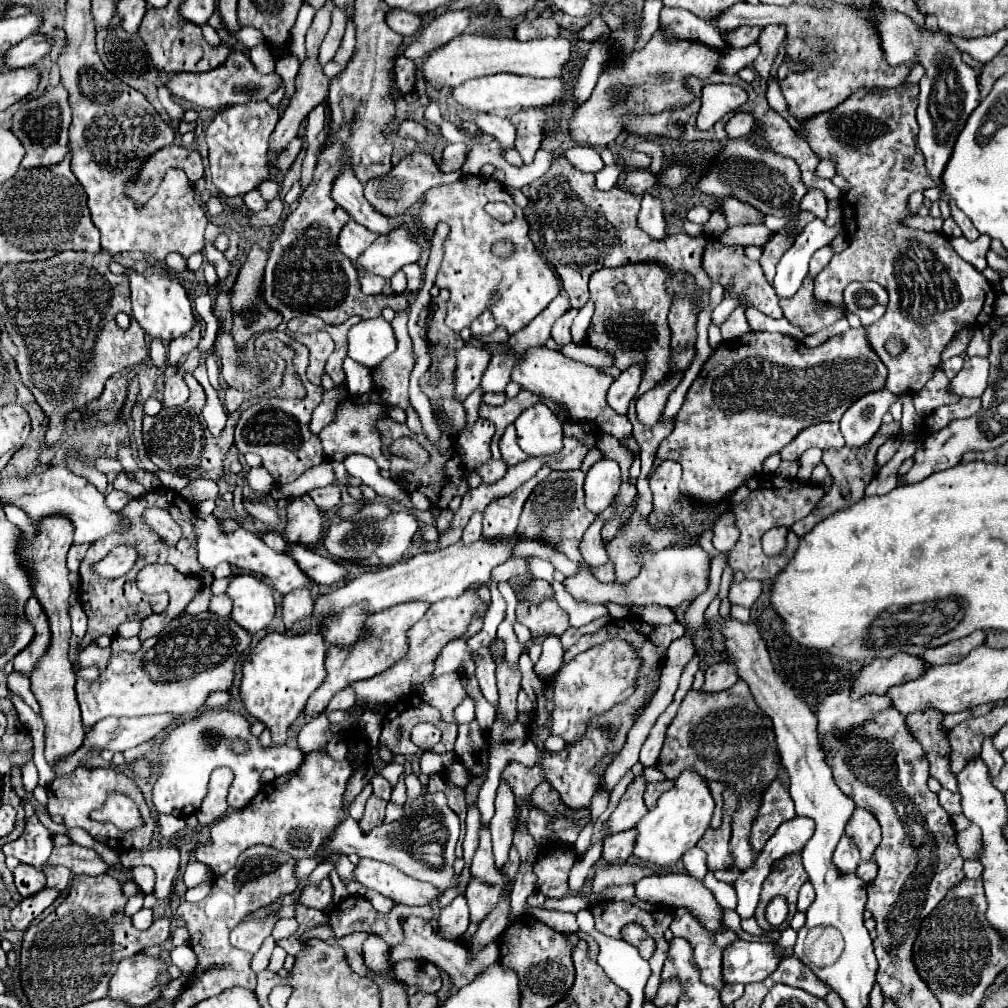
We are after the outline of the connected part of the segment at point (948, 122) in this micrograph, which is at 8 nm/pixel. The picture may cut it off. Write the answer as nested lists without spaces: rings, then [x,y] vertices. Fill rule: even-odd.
[[[877,11],[875,13],[875,21],[877,21],[877,31],[881,35],[883,49],[885,49],[889,65],[901,65],[901,63],[917,57],[917,63],[927,69],[927,75],[921,79],[921,121],[919,121],[921,131],[919,131],[919,147],[921,147],[921,151],[925,155],[929,175],[941,185],[941,173],[943,173],[943,169],[945,169],[945,165],[947,165],[947,161],[951,157],[953,145],[955,145],[961,129],[965,127],[967,117],[971,115],[971,111],[981,101],[979,85],[977,85],[977,73],[969,65],[965,65],[961,61],[959,49],[949,41],[949,37],[945,33],[931,33],[925,27],[917,27],[917,25],[913,25],[913,21],[909,21],[909,17],[901,15],[901,13]]]

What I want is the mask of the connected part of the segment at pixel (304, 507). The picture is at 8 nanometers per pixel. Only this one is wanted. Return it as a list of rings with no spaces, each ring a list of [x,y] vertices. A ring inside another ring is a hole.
[[[309,495],[297,497],[287,507],[287,523],[283,529],[283,539],[287,545],[303,545],[303,547],[317,547],[323,541],[323,519]]]

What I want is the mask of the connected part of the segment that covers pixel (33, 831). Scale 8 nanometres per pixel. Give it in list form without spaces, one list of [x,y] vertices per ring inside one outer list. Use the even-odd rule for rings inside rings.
[[[31,815],[27,819],[25,831],[17,841],[9,841],[3,845],[3,853],[5,855],[13,855],[17,857],[21,863],[33,865],[33,867],[41,867],[53,849],[53,835],[51,831],[39,821],[37,815]]]

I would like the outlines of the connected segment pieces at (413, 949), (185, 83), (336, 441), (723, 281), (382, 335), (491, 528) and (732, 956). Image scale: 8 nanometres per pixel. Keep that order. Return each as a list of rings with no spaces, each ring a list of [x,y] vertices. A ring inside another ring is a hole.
[[[407,917],[403,921],[403,931],[405,931],[405,941],[393,949],[389,949],[389,963],[397,963],[401,959],[421,959],[421,961],[429,961],[429,963],[435,963],[437,967],[445,969],[449,973],[449,977],[453,979],[455,987],[461,989],[463,985],[469,985],[477,975],[481,975],[483,969],[487,969],[493,961],[499,959],[499,949],[497,949],[497,943],[491,943],[487,945],[477,957],[471,959],[471,953],[465,945],[457,943],[457,941],[443,941],[441,937],[435,935],[433,927],[429,921],[425,921],[423,917]]]
[[[231,51],[225,65],[219,65],[217,69],[211,69],[211,71],[205,71],[205,73],[177,73],[171,79],[167,79],[165,87],[171,91],[173,97],[189,101],[193,107],[223,109],[223,107],[235,105],[235,103],[261,101],[271,91],[275,91],[275,87],[279,83],[281,83],[281,77],[277,73],[263,75],[255,69],[255,65],[249,61],[249,57],[245,53]]]
[[[349,397],[339,403],[335,417],[329,425],[325,425],[319,433],[319,439],[323,443],[325,455],[331,461],[343,461],[347,456],[353,454],[365,455],[373,459],[381,471],[389,471],[389,459],[382,451],[381,433],[377,433],[377,421],[389,417],[387,411],[379,403],[369,403],[369,405],[357,405],[355,397]]]
[[[711,237],[707,241],[705,249],[703,249],[703,269],[711,277],[711,281],[719,283],[723,289],[731,289],[739,297],[745,297],[761,313],[771,315],[775,319],[783,317],[781,307],[779,307],[779,299],[775,295],[775,289],[773,289],[773,285],[769,285],[765,281],[765,275],[763,275],[763,269],[759,265],[759,261],[747,259],[741,245],[723,245],[719,239]]]
[[[367,319],[349,331],[349,357],[369,369],[375,369],[397,347],[391,325],[383,319]]]
[[[543,467],[533,479],[523,483],[511,495],[489,503],[487,509],[483,511],[483,537],[485,539],[499,539],[499,537],[513,535],[517,521],[519,521],[519,515],[521,515],[521,509],[523,509],[523,503],[531,495],[533,487],[539,481],[543,481],[549,473],[551,473],[551,469]]]
[[[733,941],[723,951],[723,981],[725,983],[755,983],[763,981],[781,957],[775,955],[775,943]]]

